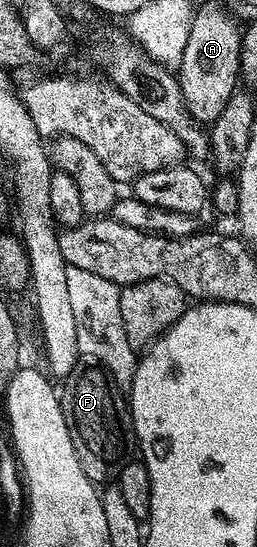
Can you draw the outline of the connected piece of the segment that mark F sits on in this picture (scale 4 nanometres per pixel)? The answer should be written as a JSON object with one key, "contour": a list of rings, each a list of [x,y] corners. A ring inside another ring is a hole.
{"contour":[[[97,363],[84,365],[65,378],[63,385],[66,386],[60,389],[62,410],[72,435],[74,454],[80,459],[80,467],[84,467],[84,475],[95,483],[110,483],[132,460],[130,452],[136,449],[134,422],[130,420],[130,407],[123,390],[111,381],[109,373]]]}

